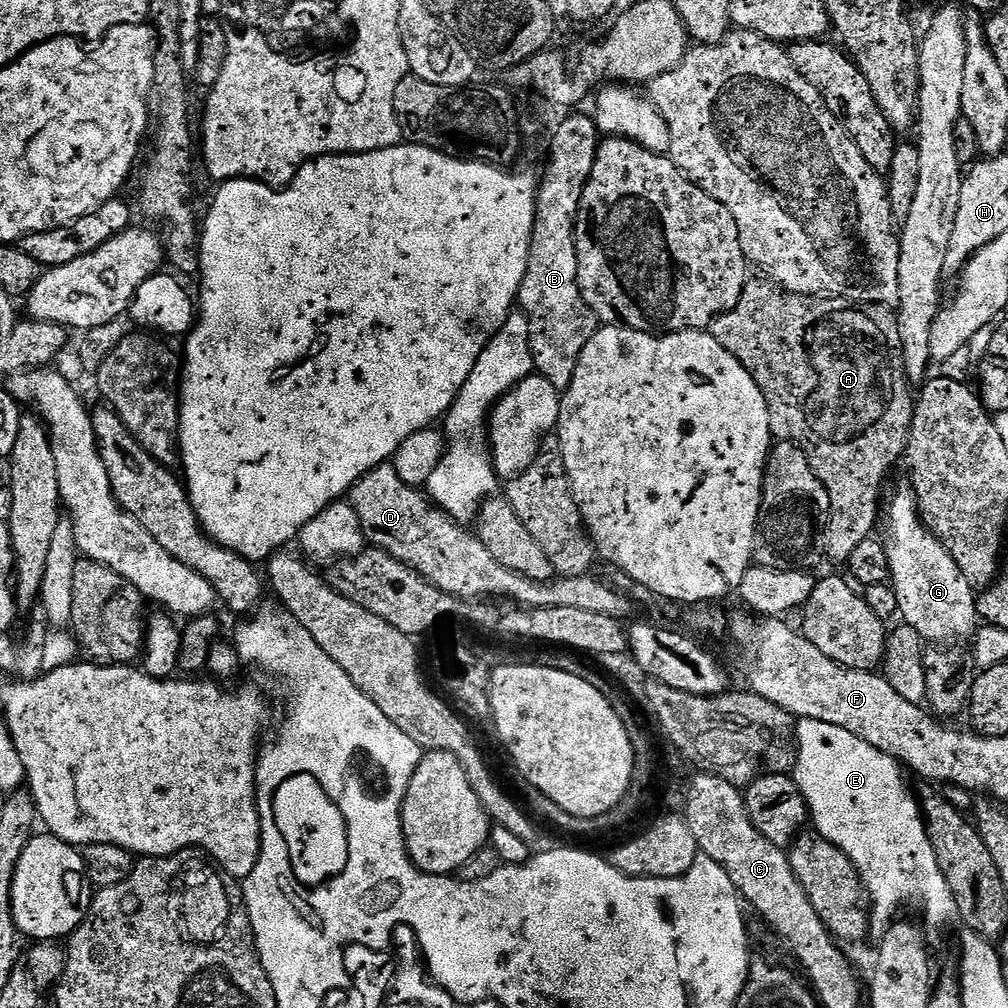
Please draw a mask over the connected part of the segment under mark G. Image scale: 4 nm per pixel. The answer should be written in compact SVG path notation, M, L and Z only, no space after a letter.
M904 486L897 490L892 505L889 508L887 505L886 520L887 516L886 554L892 571L890 583L898 594L899 615L903 623L913 627L924 642L967 641L978 627L977 593L972 584L966 582L966 574L958 562L954 562L946 546L942 546L940 539L924 525L911 487Z

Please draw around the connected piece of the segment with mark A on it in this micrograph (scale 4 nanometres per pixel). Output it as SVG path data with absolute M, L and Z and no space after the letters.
M750 278L742 290L742 298L738 298L738 306L726 314L722 314L710 326L712 337L719 342L724 349L742 362L744 369L752 373L756 384L762 390L766 398L766 406L770 414L770 430L777 441L785 440L791 444L797 444L806 455L814 474L826 486L826 494L830 494L830 514L828 525L824 531L824 556L832 559L840 566L847 565L850 553L853 552L861 542L873 535L877 530L876 519L881 519L882 504L880 508L880 487L892 468L896 459L903 457L908 451L908 435L912 429L912 410L914 407L914 388L908 383L908 375L904 373L904 359L902 358L902 342L898 334L900 325L897 313L891 307L882 304L866 304L863 307L852 302L821 298L818 296L799 296L781 288L779 284L771 279L756 280Z

